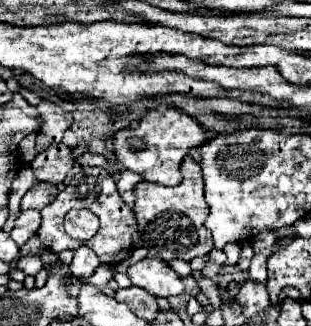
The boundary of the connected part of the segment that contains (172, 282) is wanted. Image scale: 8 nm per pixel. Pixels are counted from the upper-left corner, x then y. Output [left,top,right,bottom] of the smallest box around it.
[127,259,183,297]

